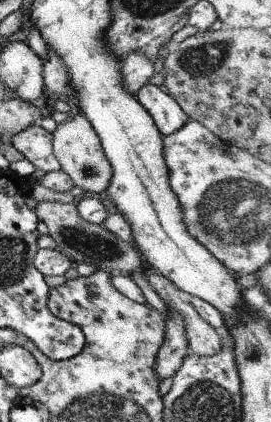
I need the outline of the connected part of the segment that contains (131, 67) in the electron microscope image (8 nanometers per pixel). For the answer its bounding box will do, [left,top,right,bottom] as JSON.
[122,50,155,94]

